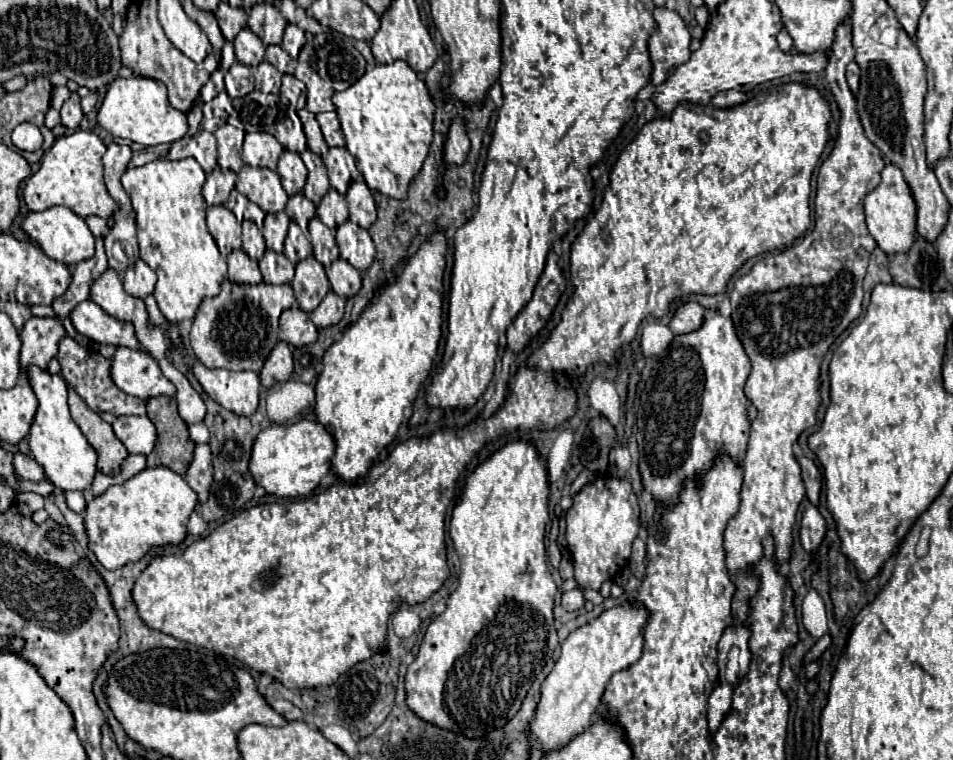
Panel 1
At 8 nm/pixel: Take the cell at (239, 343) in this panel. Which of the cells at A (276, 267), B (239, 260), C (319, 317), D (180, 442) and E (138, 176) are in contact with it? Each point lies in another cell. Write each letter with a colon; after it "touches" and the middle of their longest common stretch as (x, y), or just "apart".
A: touches (275, 283)
B: touches (243, 283)
C: apart
D: apart
E: touches (206, 297)

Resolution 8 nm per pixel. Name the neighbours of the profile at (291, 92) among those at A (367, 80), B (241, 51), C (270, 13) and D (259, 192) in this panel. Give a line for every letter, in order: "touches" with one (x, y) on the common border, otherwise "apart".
A: apart
B: apart
C: apart
D: apart

